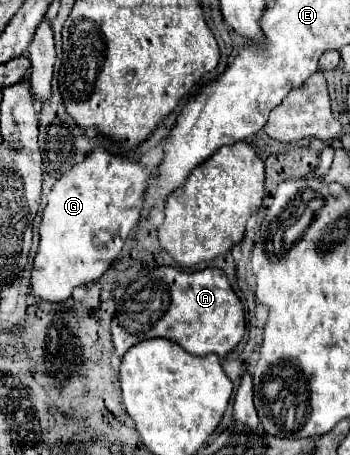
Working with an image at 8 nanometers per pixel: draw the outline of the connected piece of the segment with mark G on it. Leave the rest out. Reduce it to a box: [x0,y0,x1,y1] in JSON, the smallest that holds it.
[30,146,152,304]

